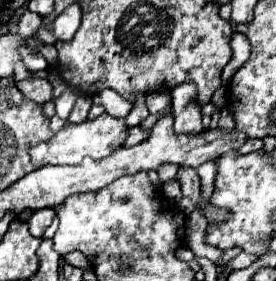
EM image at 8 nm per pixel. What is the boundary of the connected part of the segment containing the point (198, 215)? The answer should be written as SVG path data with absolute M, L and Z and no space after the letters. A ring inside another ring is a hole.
M195 209L186 220L186 244L190 246L190 250L196 256L204 256L204 258L210 258L212 262L216 262L222 252L204 240L206 238L206 224L208 222L206 222L206 218L202 218L202 210Z

